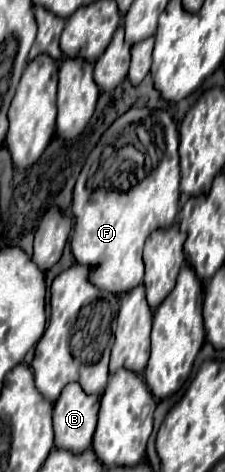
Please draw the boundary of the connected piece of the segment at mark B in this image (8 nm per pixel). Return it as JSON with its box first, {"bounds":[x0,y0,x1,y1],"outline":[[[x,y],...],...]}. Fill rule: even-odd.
{"bounds":[53,382,99,454],"outline":[[[69,382],[53,408],[55,446],[75,454],[89,448],[97,424],[97,410],[99,396],[85,394],[77,382]]]}

